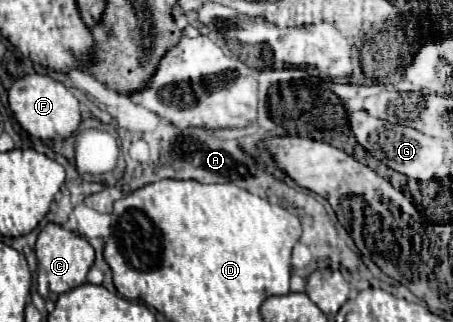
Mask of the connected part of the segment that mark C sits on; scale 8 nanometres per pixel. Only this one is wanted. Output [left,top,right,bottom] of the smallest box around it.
[35,222,95,302]

